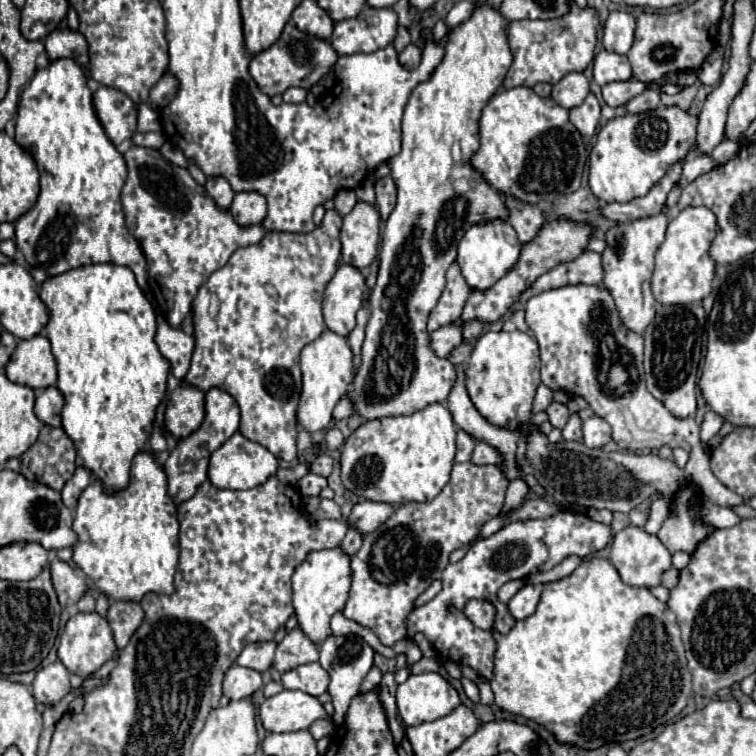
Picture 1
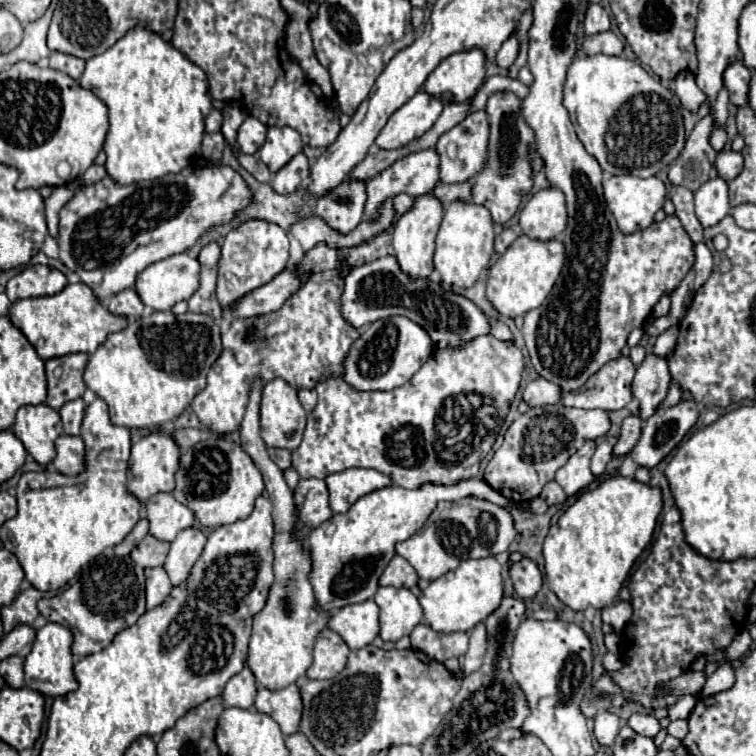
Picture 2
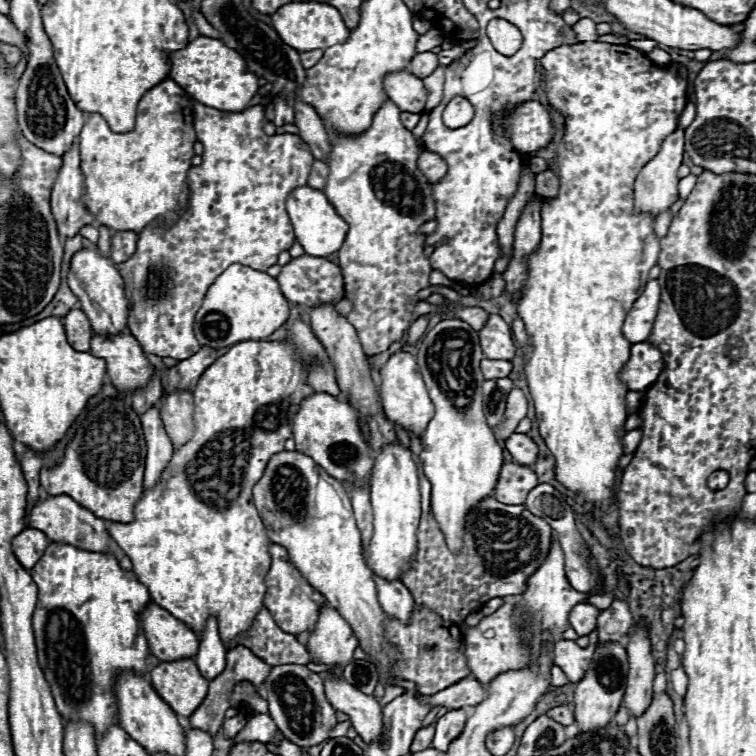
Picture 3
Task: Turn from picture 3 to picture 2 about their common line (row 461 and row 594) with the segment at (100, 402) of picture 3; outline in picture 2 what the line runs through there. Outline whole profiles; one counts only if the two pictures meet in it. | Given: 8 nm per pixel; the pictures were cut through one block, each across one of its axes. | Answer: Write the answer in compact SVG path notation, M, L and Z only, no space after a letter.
M98 556L90 566L86 566L80 578L62 594L54 598L42 598L38 602L40 614L48 622L62 624L74 636L72 654L90 656L104 650L106 642L102 636L116 636L122 628L130 628L146 612L144 598L144 570L136 566L130 556L126 558L108 558Z

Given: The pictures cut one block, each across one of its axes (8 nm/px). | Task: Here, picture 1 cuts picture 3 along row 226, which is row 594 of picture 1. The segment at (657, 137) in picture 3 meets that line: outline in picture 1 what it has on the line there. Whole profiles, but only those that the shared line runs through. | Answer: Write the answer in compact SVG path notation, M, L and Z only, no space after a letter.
M586 558L570 576L560 578L556 582L544 584L544 592L540 598L540 604L536 612L524 620L518 620L514 628L508 634L494 634L498 650L494 656L494 674L492 674L492 690L494 690L494 702L512 714L520 714L524 718L530 718L550 732L556 734L556 738L564 744L578 744L582 748L594 750L600 746L610 746L610 744L620 744L626 740L636 740L640 736L650 734L656 726L668 722L670 718L678 716L682 708L686 706L690 694L692 694L692 676L686 666L684 658L684 646L680 640L680 628L676 624L676 616L670 612L670 608L660 602L648 588L638 588L638 586L628 586L620 580L616 568L606 560L606 558Z

